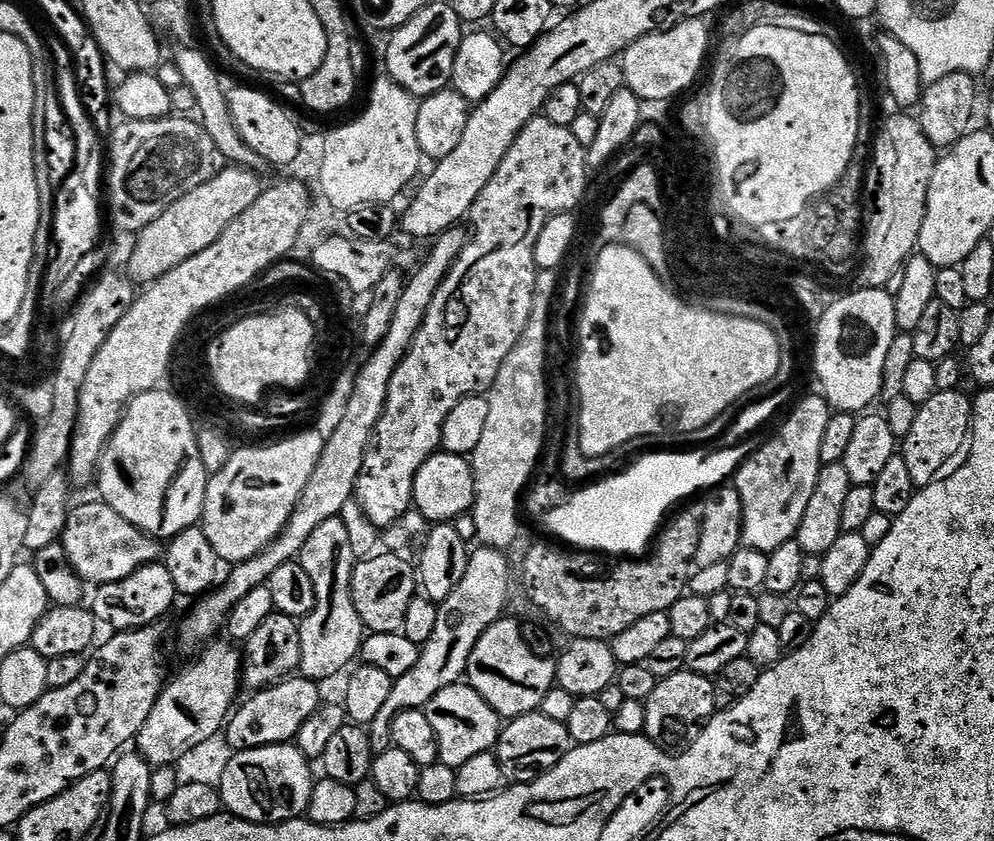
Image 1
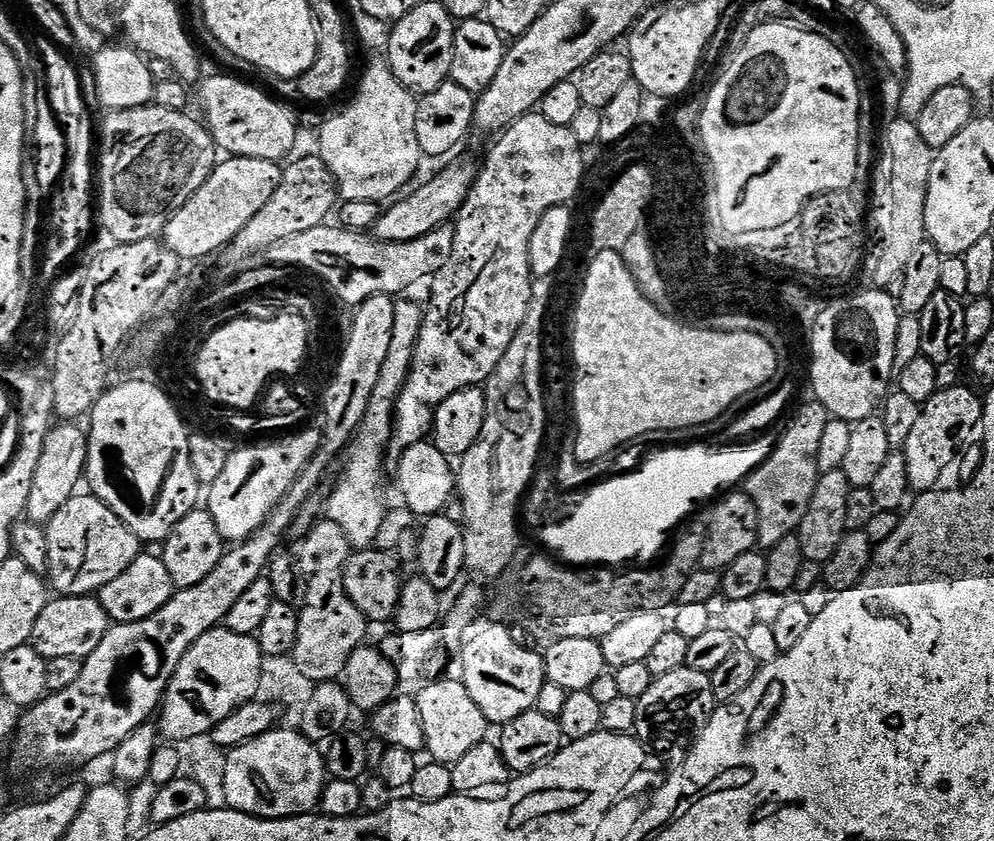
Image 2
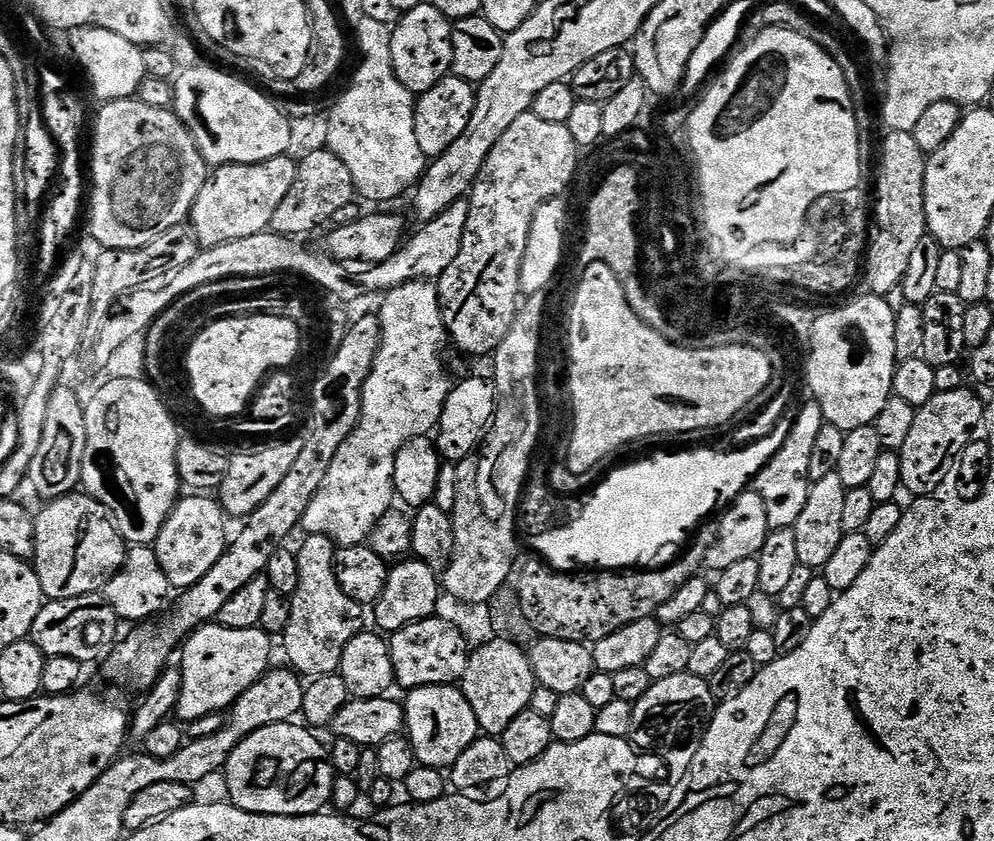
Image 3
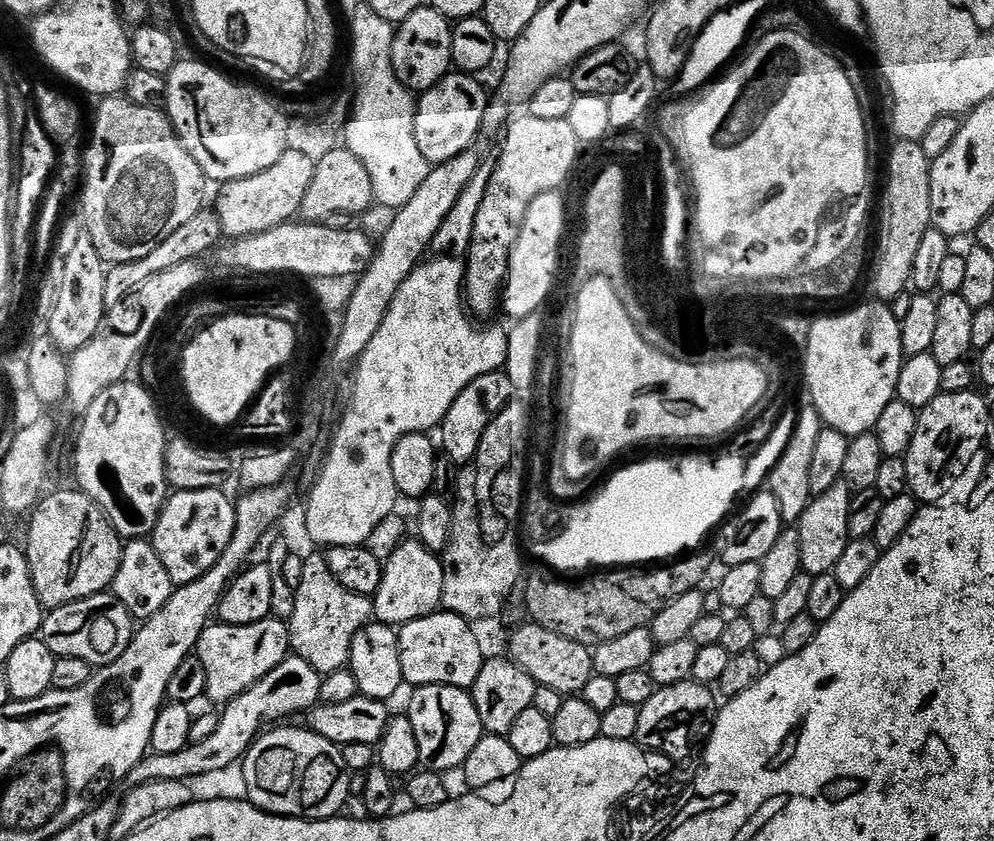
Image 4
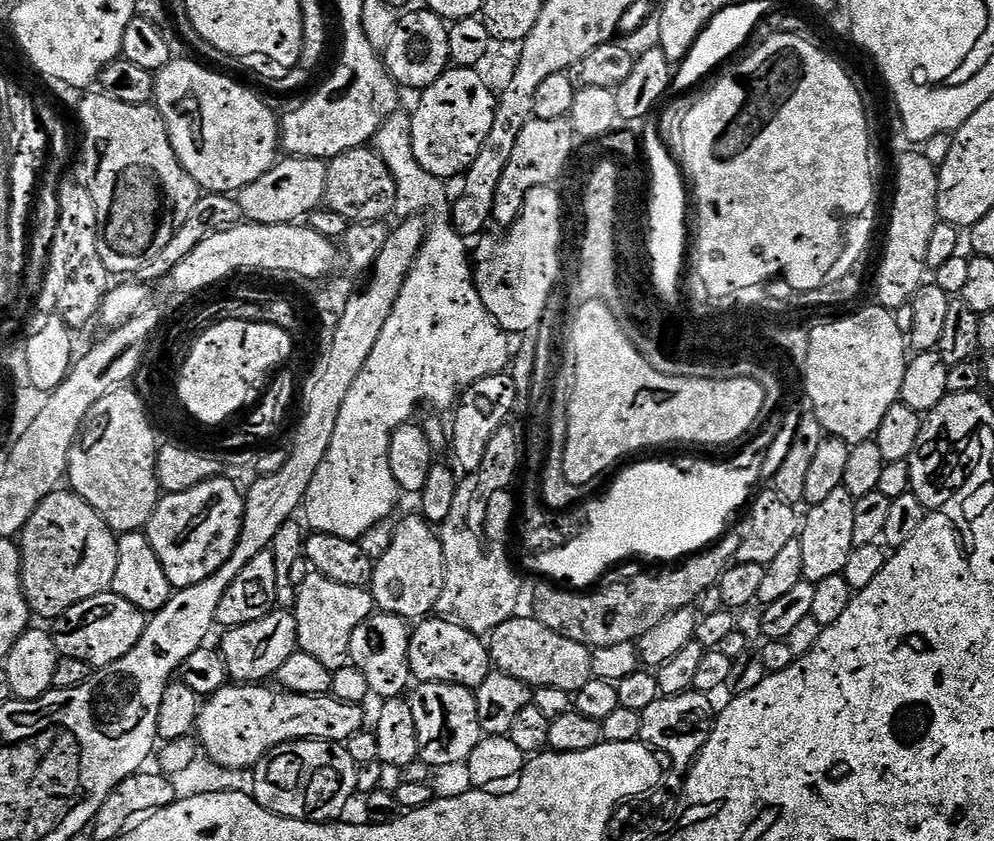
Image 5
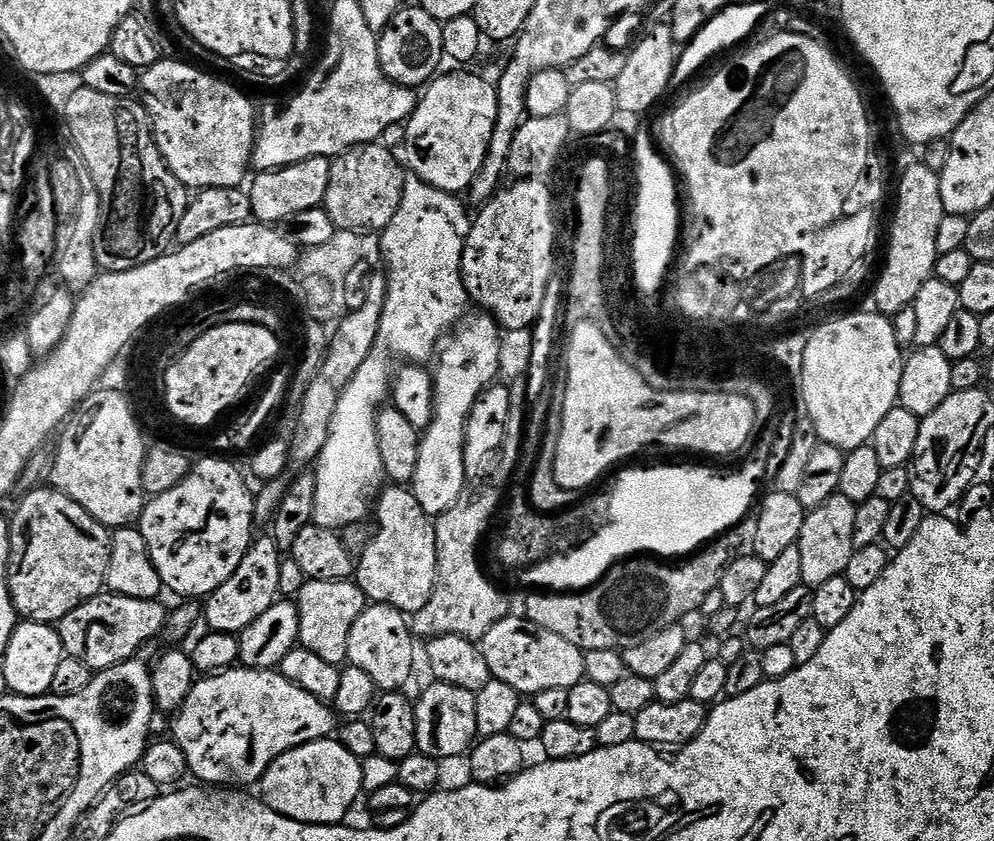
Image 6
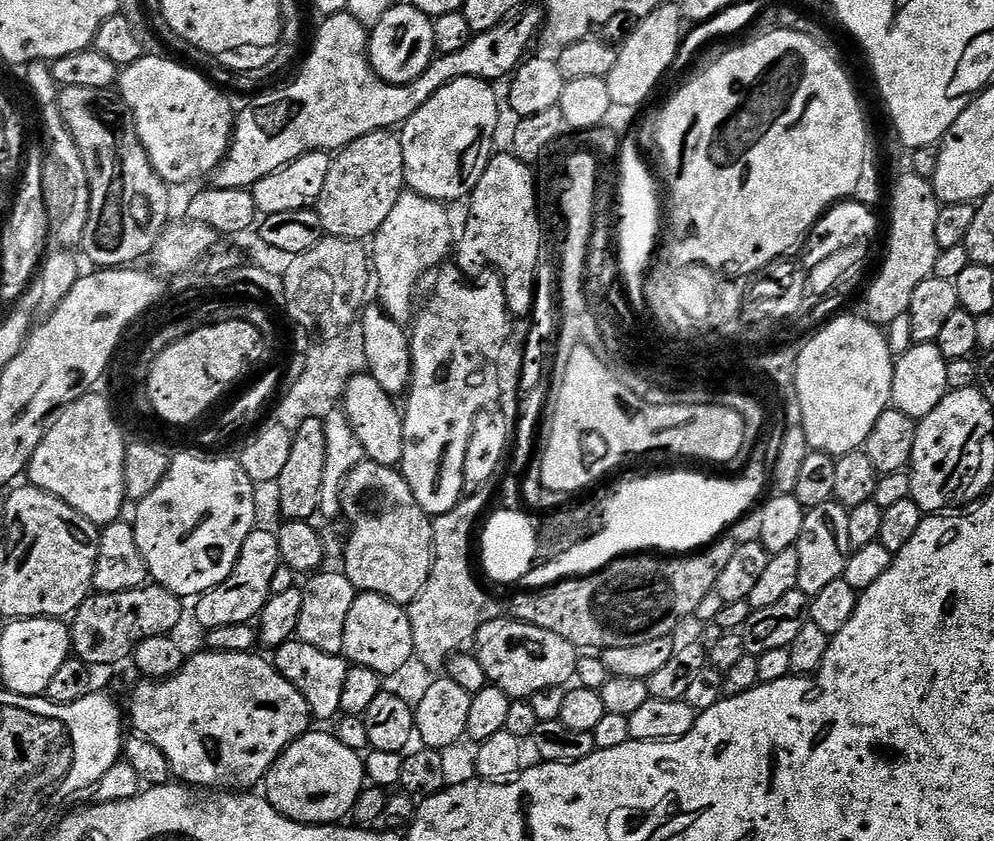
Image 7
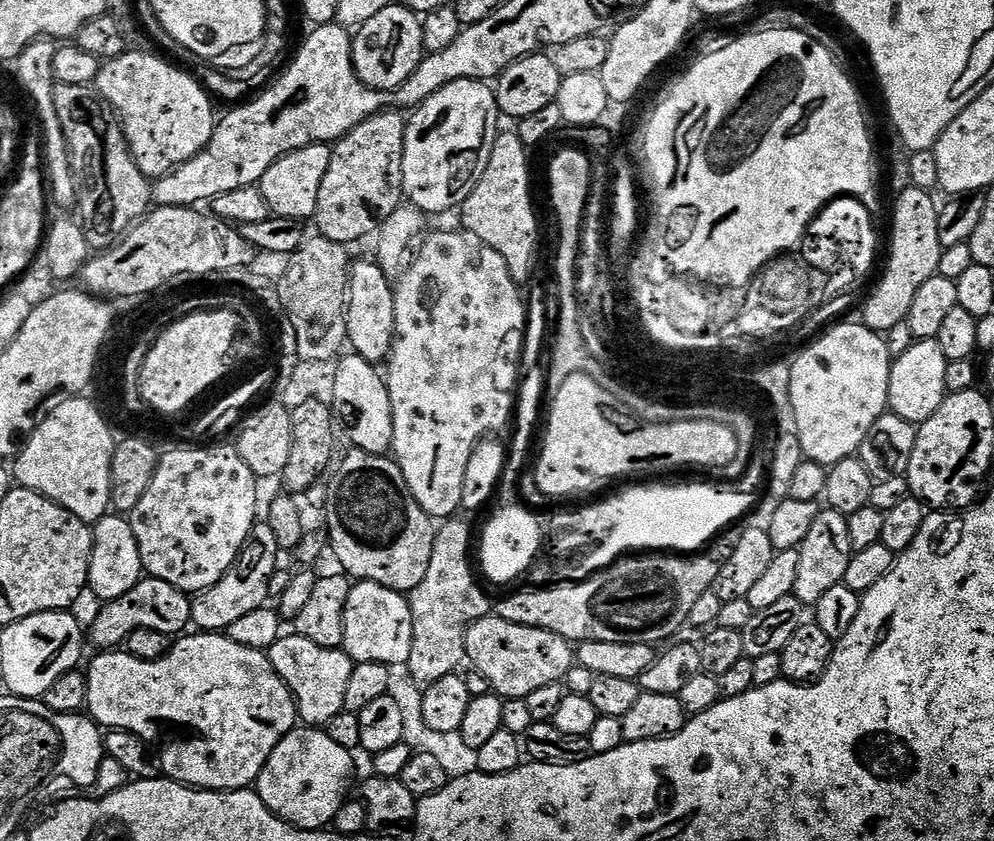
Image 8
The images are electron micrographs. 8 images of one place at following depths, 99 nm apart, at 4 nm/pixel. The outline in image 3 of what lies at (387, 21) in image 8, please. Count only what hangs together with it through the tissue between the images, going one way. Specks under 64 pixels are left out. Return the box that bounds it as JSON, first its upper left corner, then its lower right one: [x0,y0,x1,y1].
[392,2,454,94]

